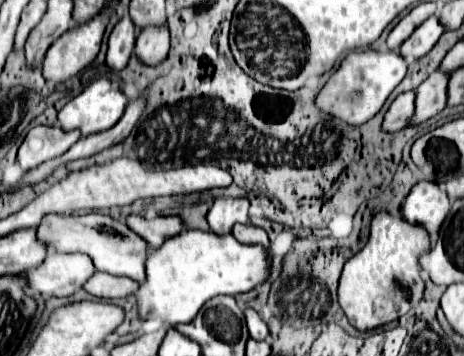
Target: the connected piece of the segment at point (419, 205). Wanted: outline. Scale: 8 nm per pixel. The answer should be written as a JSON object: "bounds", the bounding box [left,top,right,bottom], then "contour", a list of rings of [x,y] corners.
{"bounds":[402,182,448,240],"contour":[[[418,182],[402,204],[404,220],[424,226],[432,240],[438,240],[438,230],[448,212],[448,196],[434,182]]]}

